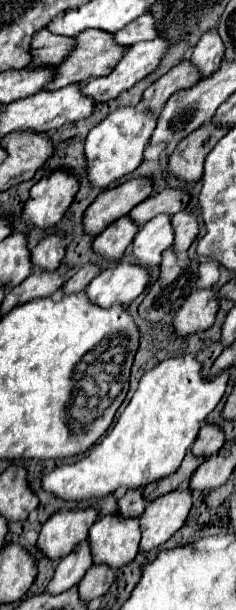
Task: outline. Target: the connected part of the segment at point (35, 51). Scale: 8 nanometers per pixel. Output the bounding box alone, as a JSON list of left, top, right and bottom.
[29,28,73,68]

